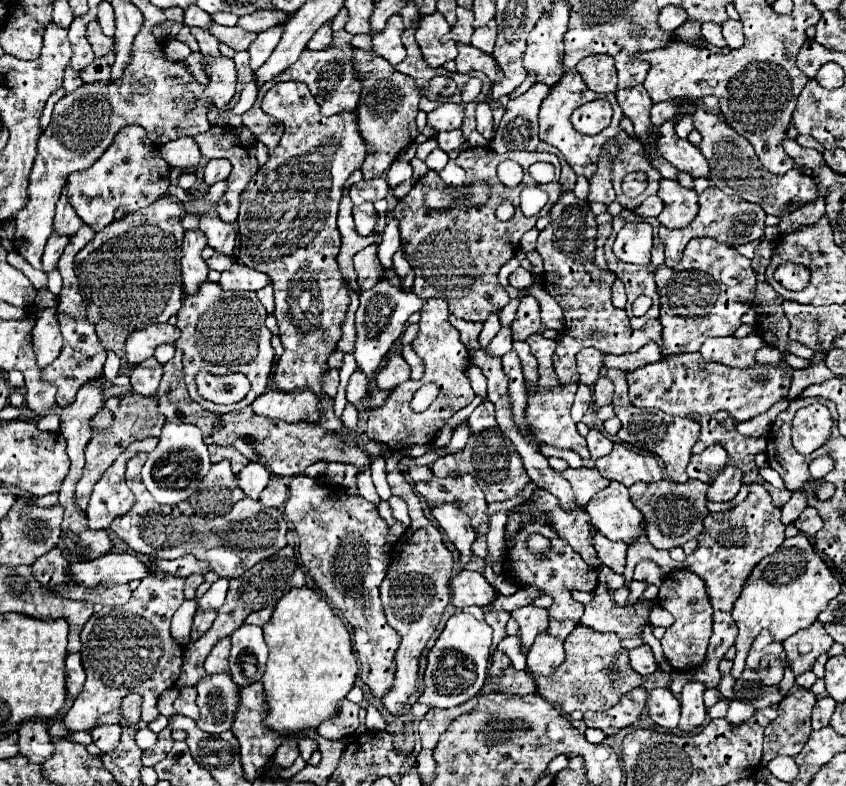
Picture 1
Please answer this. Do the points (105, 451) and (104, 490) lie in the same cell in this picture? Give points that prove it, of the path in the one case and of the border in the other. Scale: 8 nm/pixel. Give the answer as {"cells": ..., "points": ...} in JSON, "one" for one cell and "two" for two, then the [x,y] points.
{"cells":"two","points":[[85,511],[95,484],[101,479],[105,470],[121,455],[121,452],[133,442],[144,440],[145,438],[158,437]]}

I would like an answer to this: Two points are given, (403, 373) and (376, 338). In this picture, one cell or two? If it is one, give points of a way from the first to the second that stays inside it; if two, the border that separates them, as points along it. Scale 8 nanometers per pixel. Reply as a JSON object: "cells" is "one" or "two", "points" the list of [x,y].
{"cells":"two","points":[[373,381],[374,377],[377,375],[377,372],[384,366],[384,363],[386,363],[388,355],[390,355],[390,353],[393,351]]}

